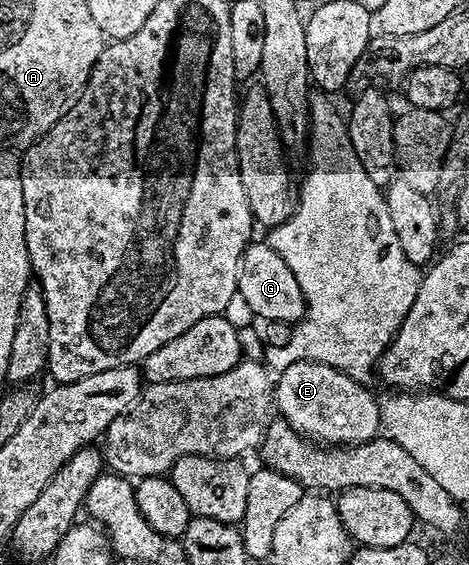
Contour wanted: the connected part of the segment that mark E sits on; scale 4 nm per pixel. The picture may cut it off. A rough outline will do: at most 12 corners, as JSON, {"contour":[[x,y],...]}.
{"contour":[[316,361],[283,365],[278,416],[339,447],[380,432],[366,384]]}

